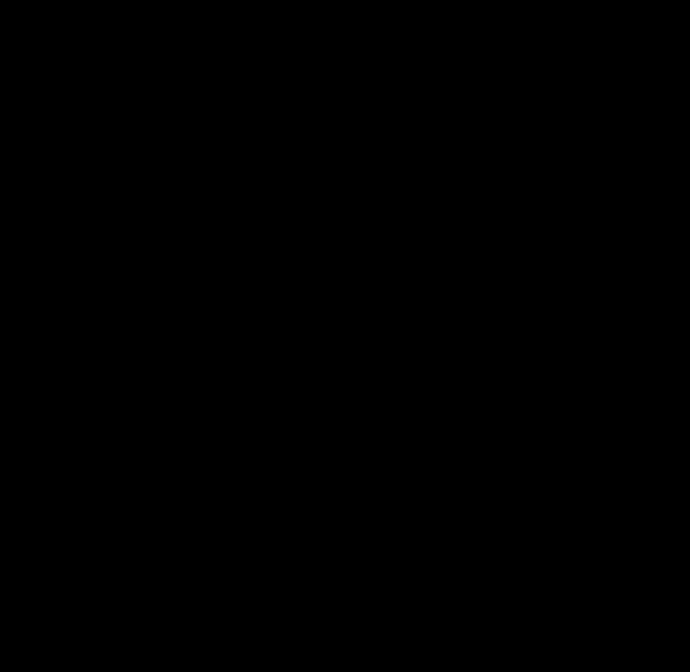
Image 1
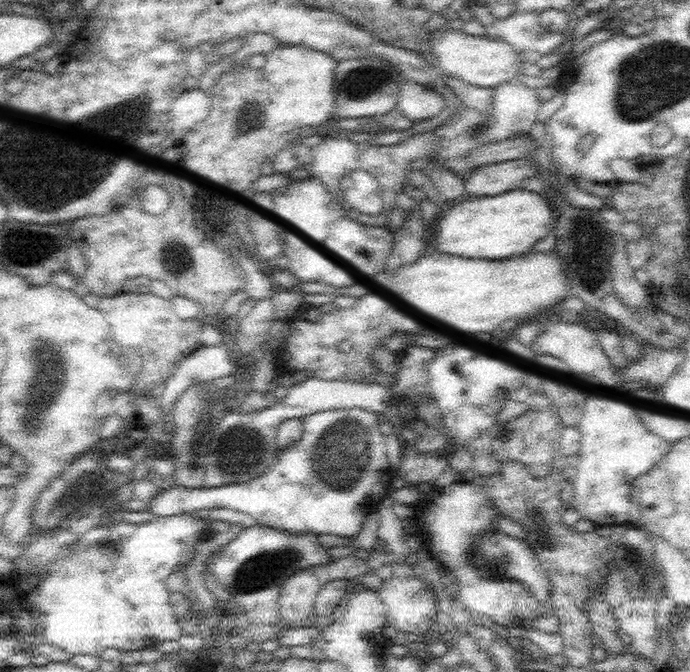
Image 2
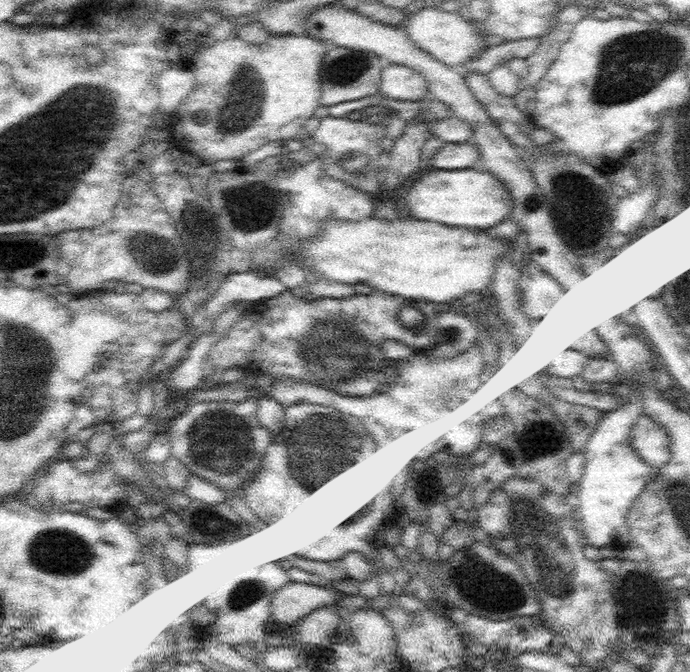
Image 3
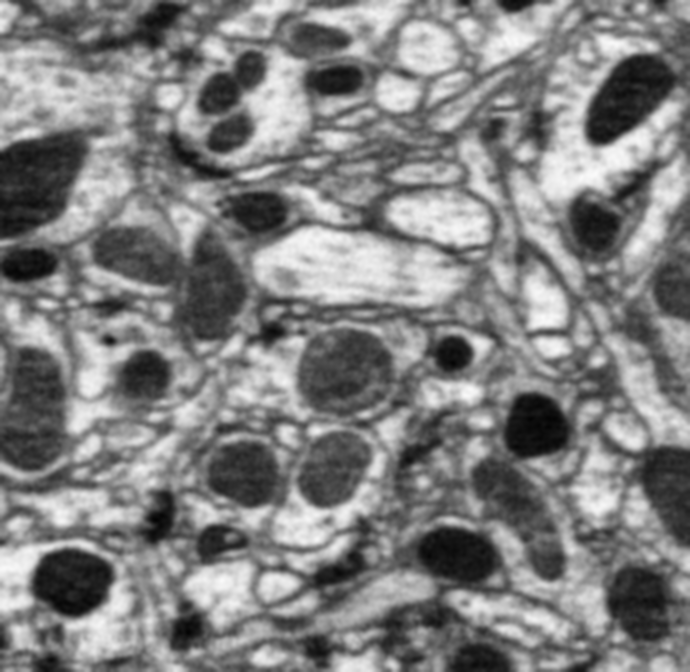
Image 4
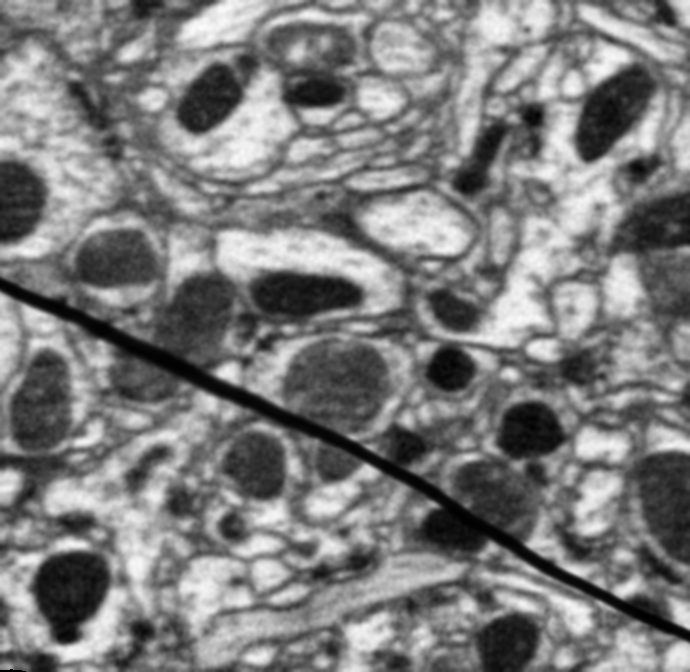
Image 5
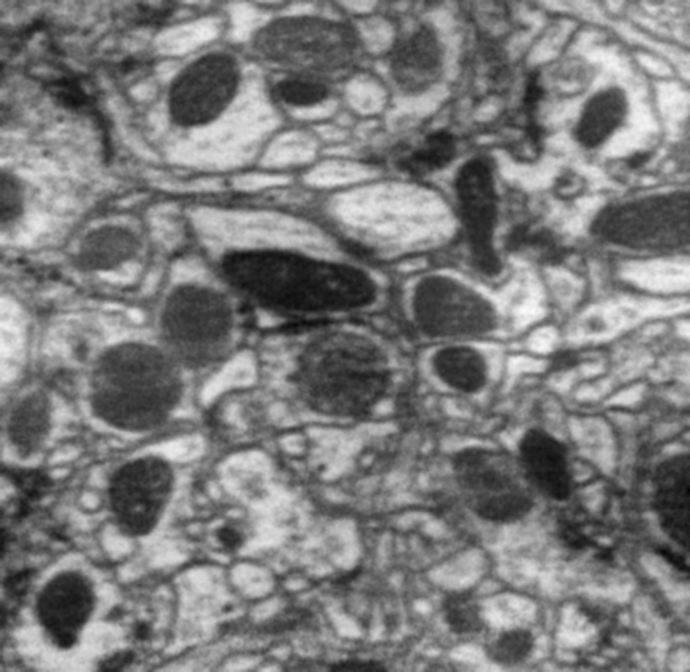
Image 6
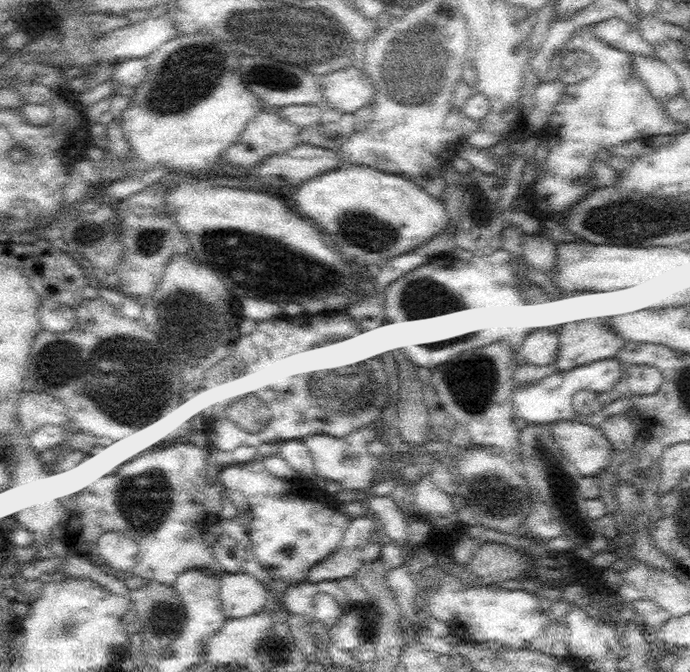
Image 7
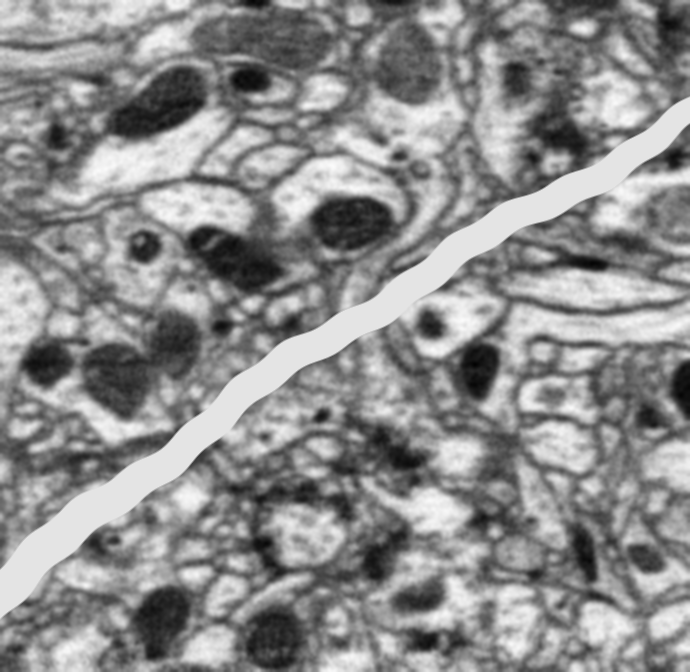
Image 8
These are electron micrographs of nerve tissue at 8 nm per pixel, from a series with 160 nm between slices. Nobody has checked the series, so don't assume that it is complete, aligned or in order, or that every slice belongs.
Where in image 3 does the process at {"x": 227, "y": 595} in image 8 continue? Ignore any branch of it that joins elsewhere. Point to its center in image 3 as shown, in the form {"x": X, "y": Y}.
{"x": 296, "y": 600}

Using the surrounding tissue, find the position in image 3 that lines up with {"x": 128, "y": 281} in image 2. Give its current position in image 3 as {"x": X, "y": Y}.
{"x": 111, "y": 282}

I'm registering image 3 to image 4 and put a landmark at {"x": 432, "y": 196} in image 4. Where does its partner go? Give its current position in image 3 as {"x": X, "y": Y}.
{"x": 420, "y": 180}

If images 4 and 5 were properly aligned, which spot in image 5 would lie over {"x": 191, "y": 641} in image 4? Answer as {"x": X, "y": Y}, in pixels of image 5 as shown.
{"x": 193, "y": 637}

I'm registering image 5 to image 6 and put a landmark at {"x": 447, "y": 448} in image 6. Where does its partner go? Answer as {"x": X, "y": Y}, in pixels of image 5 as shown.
{"x": 440, "y": 461}

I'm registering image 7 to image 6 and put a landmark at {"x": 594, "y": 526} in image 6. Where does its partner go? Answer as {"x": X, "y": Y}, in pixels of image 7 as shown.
{"x": 598, "y": 538}

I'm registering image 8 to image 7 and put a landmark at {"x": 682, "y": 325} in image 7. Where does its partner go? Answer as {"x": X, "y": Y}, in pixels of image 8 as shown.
{"x": 689, "y": 330}

